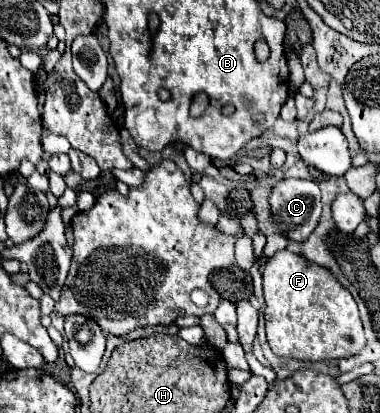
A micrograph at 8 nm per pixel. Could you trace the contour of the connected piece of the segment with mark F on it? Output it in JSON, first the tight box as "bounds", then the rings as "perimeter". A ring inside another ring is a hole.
{"bounds":[262,249,364,361],"perimeter":[[[288,249],[278,251],[262,269],[266,299],[266,335],[278,357],[298,361],[332,361],[364,349],[364,327],[354,297],[324,267]]]}

